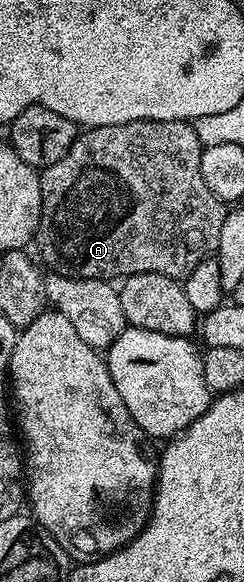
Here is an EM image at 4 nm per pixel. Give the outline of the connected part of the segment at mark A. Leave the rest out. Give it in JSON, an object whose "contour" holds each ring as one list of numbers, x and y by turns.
{"contour":[[140,118,136,122,112,124,111,126,91,126,83,129,75,137,72,148,68,148,68,152,64,152,64,156,60,156,60,160,56,160,56,164,45,167,40,174,42,215,36,235,36,247,38,246,39,252,42,253,41,261,47,267,50,265,49,269,53,273,70,274,73,278,118,280,127,274,163,274,169,278,185,280,192,272,192,268,196,268,196,264,200,264,217,251,220,228,224,225,228,213,227,207,208,189,208,184,204,184,204,176,200,172,200,156,203,149,204,147,189,121,164,120,157,122]]}

